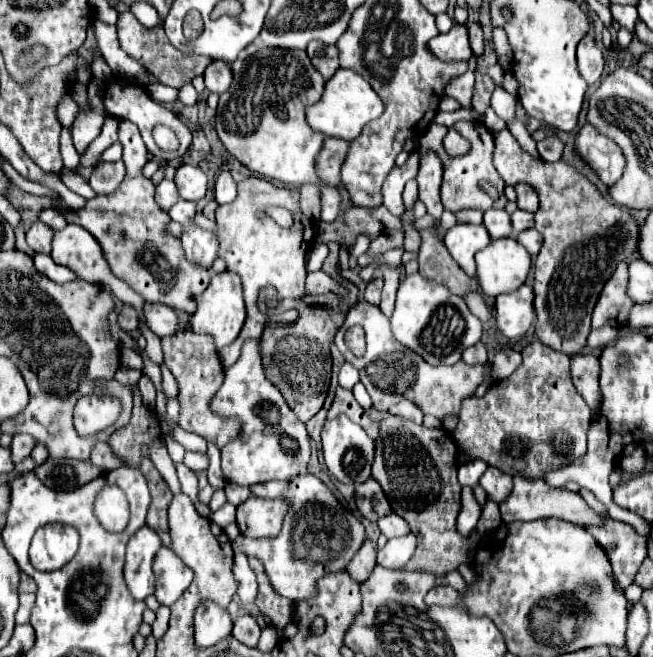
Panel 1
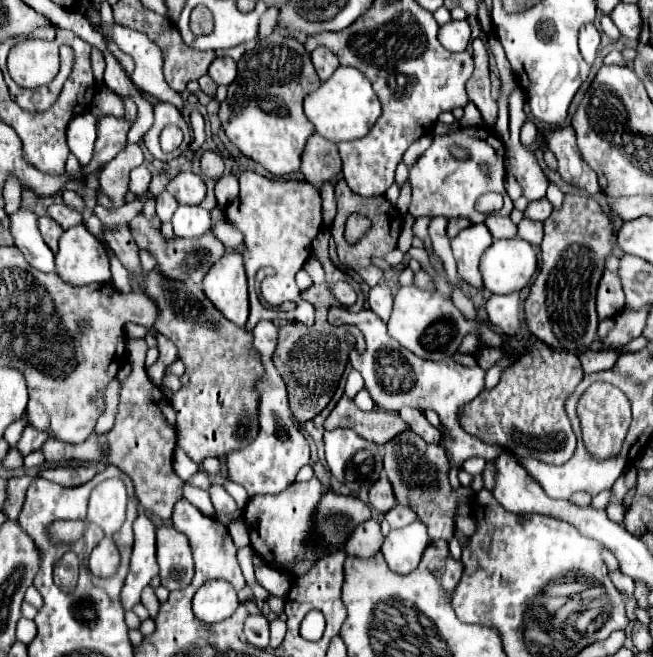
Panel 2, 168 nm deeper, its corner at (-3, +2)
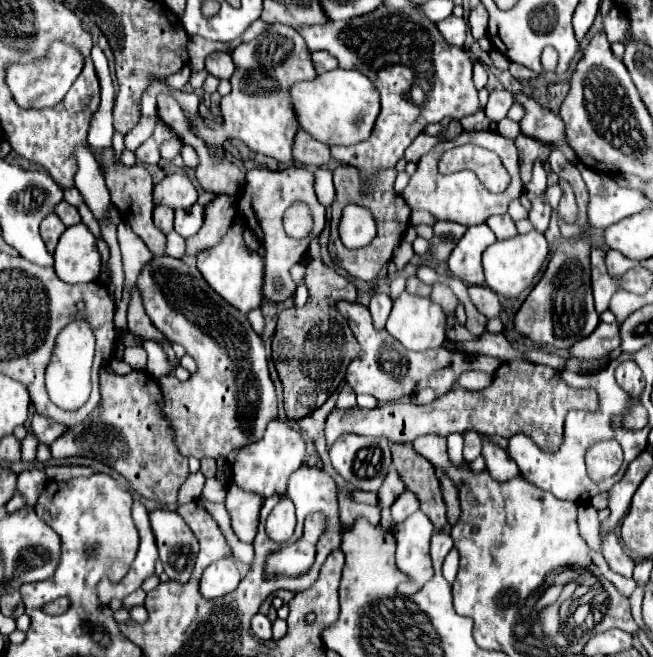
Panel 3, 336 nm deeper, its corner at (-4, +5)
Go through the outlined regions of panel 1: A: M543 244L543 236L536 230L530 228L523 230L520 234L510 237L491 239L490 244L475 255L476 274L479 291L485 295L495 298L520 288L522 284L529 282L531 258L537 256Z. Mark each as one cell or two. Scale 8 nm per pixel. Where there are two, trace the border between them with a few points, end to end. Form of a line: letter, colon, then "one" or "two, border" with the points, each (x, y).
A: two, border (514, 236), (523, 247), (531, 257)

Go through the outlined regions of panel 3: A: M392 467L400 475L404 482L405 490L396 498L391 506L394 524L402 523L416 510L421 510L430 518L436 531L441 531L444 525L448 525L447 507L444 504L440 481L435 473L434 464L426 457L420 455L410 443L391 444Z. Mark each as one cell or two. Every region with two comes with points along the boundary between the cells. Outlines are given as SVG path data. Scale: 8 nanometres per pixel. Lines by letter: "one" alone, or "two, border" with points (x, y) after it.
A: two, border (405, 490), (408, 489), (416, 497), (419, 502), (419, 509)

